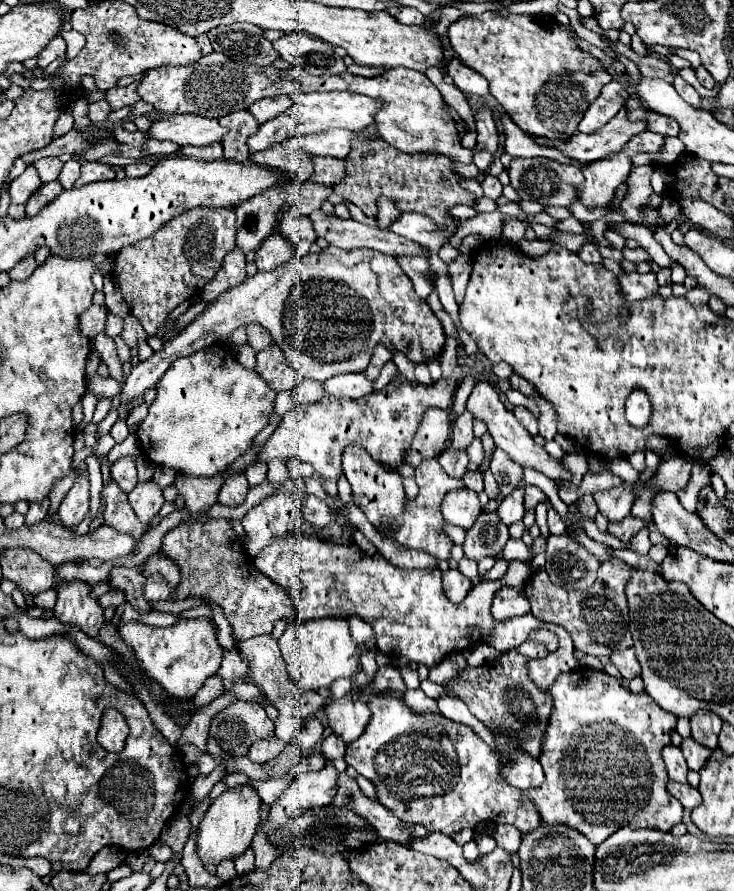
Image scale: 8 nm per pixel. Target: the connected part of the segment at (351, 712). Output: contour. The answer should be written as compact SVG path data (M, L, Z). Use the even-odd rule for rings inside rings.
M349 696L329 702L325 708L331 730L345 742L357 740L371 720L371 710L365 700L351 700Z

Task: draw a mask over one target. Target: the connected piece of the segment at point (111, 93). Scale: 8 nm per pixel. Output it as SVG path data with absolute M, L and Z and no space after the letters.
M137 82L129 84L129 86L125 86L125 88L111 88L111 90L105 90L103 94L105 94L107 104L109 104L113 110L119 110L119 108L123 108L123 106L127 106L127 104L135 104L135 102L141 100L141 98L137 96L135 88L137 88Z

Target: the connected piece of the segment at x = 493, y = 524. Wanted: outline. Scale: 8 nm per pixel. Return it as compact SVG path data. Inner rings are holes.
M481 512L477 522L467 530L463 542L465 556L471 560L495 556L497 552L501 552L507 540L509 540L509 530L499 520L499 516L495 512Z

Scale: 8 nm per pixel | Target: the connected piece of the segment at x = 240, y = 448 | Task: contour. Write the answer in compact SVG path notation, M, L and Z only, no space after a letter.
M217 344L175 360L157 384L157 398L137 428L143 452L155 464L195 478L215 476L243 456L253 438L269 424L275 390L255 372L243 368Z

